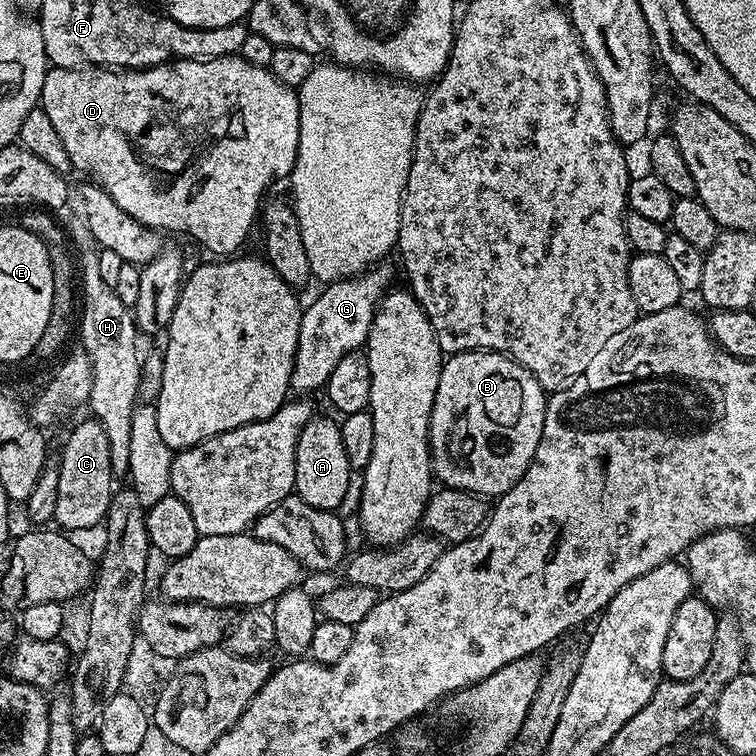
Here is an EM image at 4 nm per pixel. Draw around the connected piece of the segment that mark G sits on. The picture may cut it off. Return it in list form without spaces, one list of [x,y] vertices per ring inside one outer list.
[[[373,266],[359,276],[352,276],[348,280],[336,280],[333,284],[327,285],[316,296],[312,305],[305,307],[300,313],[300,329],[298,330],[298,346],[294,358],[294,370],[290,374],[290,389],[297,397],[304,398],[308,392],[316,392],[327,385],[330,374],[334,374],[334,366],[338,361],[346,358],[346,354],[363,349],[368,343],[370,326],[374,322],[376,307],[385,292],[393,287],[392,272],[385,266]]]

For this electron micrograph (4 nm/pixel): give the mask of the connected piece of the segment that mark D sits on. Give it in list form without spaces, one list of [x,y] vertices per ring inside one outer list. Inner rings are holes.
[[[239,54],[223,56],[213,60],[173,60],[167,64],[156,64],[152,68],[133,68],[131,70],[111,70],[95,66],[82,68],[49,67],[42,82],[42,94],[39,107],[46,110],[46,118],[58,130],[62,143],[66,146],[66,154],[70,154],[70,162],[78,173],[85,172],[87,179],[97,184],[130,218],[142,222],[147,228],[155,228],[161,233],[185,232],[193,236],[202,247],[216,258],[228,258],[239,253],[240,248],[248,240],[252,227],[257,227],[258,217],[262,212],[264,191],[275,180],[291,177],[292,167],[298,154],[298,134],[300,133],[300,98],[297,89],[282,86],[274,74],[262,66],[254,66],[246,62]]]

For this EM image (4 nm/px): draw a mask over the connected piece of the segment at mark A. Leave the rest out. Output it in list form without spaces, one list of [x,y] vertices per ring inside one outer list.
[[[317,415],[302,430],[296,447],[296,486],[295,495],[302,502],[318,510],[331,512],[339,509],[339,504],[348,496],[348,483],[354,476],[354,469],[348,464],[346,450],[342,447],[340,425],[334,419]]]

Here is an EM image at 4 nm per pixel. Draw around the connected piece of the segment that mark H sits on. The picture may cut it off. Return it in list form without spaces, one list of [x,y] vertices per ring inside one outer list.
[[[76,218],[72,228],[70,224],[70,240],[75,247],[77,244],[81,248],[80,256],[78,252],[78,268],[82,273],[82,311],[78,316],[78,344],[90,358],[90,366],[94,370],[94,386],[90,386],[87,407],[92,408],[91,415],[102,426],[102,430],[106,430],[106,439],[110,442],[110,466],[113,473],[124,474],[130,466],[130,422],[138,406],[136,395],[142,363],[142,352],[136,349],[136,336],[138,337],[136,317],[132,315],[132,310],[122,302],[122,298],[118,298],[112,285],[102,282],[102,274],[98,270],[100,253],[96,249],[97,242],[90,234],[83,218]]]

